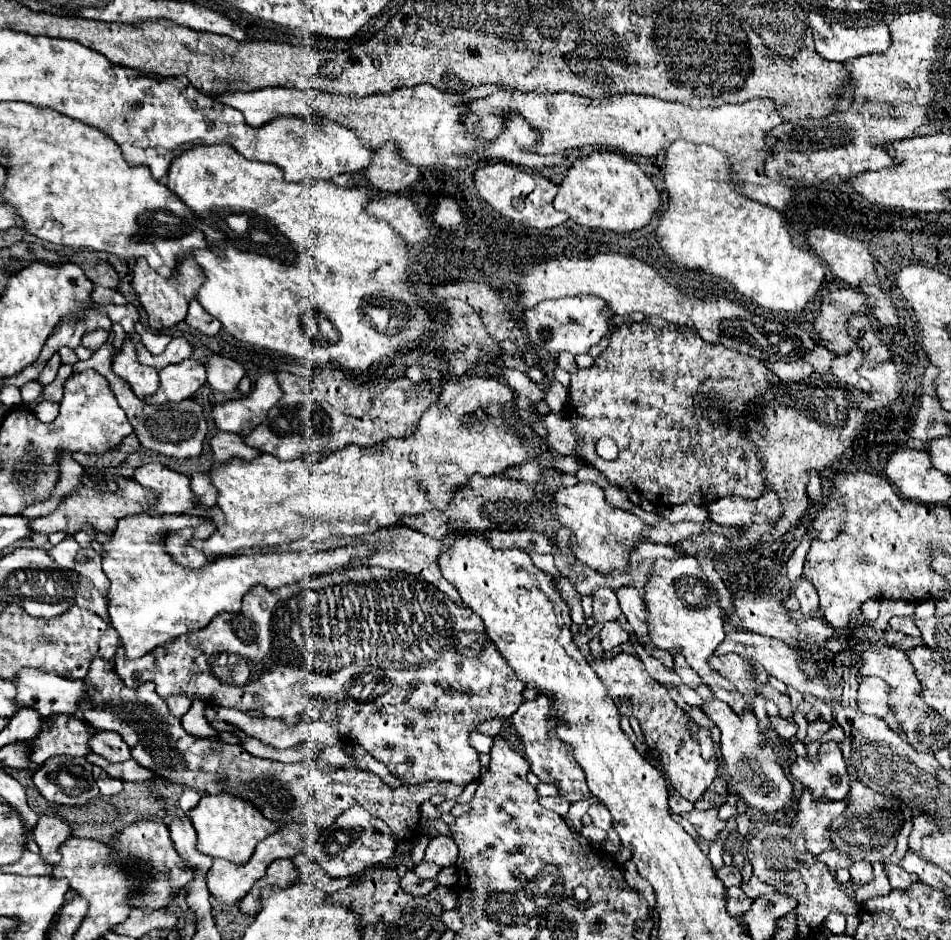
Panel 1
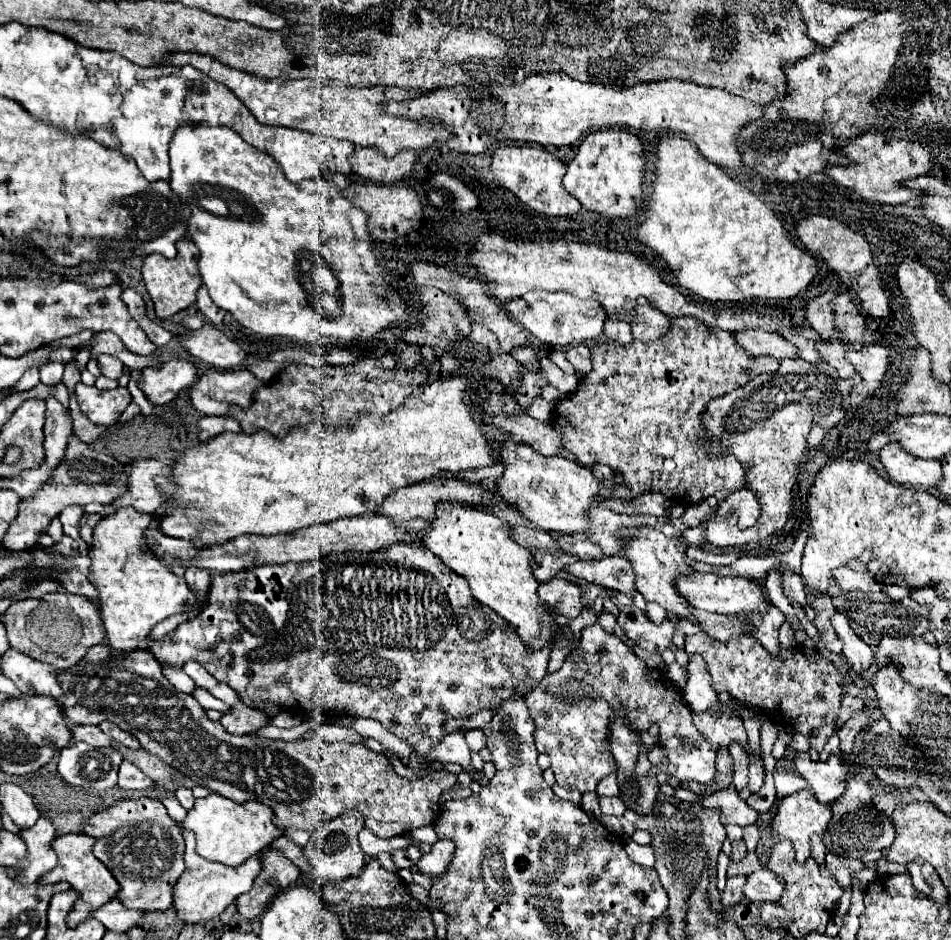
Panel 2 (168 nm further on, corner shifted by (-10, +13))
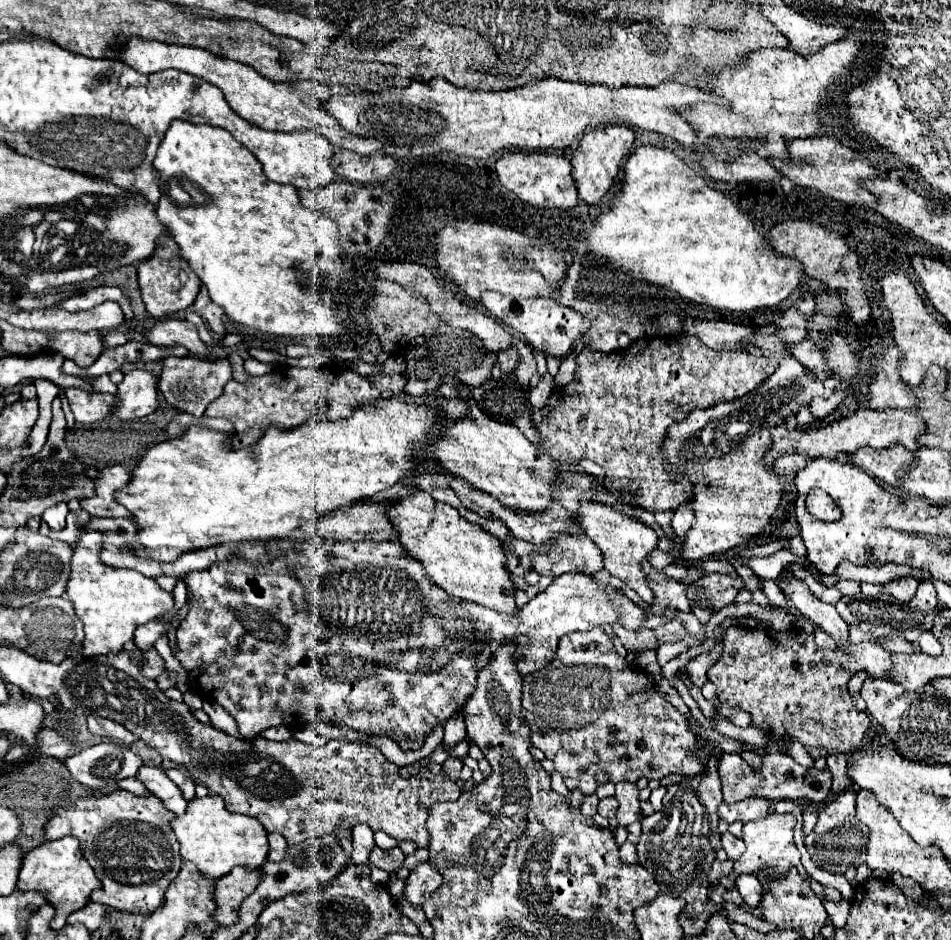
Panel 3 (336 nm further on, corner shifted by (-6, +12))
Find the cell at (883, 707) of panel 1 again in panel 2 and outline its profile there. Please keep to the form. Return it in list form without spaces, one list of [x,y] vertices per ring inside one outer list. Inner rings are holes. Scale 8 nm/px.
[[[838,613],[832,617],[832,627],[838,635],[838,639],[844,643],[844,649],[842,649],[842,655],[846,657],[848,665],[852,667],[854,673],[862,673],[864,669],[868,669],[870,661],[872,661],[872,647],[866,645],[850,627],[846,615]]]

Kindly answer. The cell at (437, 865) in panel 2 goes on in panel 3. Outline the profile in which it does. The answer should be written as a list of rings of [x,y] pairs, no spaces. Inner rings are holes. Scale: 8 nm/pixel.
[[[422,862],[410,872],[410,876],[406,880],[404,896],[414,906],[422,906],[422,902],[428,898],[428,894],[432,890],[436,890],[440,886],[440,882],[442,882],[442,878],[440,878],[438,870],[430,862]]]

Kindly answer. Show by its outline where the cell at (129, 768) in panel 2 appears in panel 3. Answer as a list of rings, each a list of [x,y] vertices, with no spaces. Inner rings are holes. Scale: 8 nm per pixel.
[[[142,766],[138,770],[138,774],[136,774],[136,780],[140,780],[156,798],[160,798],[168,810],[172,810],[176,814],[184,814],[188,802],[182,798],[182,792],[166,776],[164,770],[150,768],[150,766]]]

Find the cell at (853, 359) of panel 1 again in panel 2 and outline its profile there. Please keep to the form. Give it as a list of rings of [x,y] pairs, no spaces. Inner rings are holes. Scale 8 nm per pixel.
[[[826,341],[826,343],[818,343],[816,345],[820,357],[832,365],[838,371],[838,377],[842,379],[850,378],[854,375],[852,365],[848,365],[848,361],[844,361],[844,353],[848,351],[848,347],[842,341]]]

